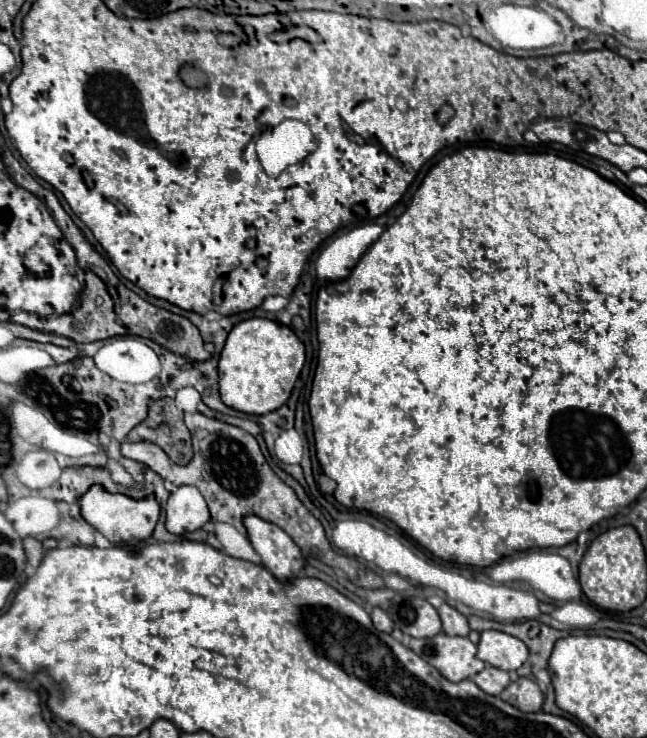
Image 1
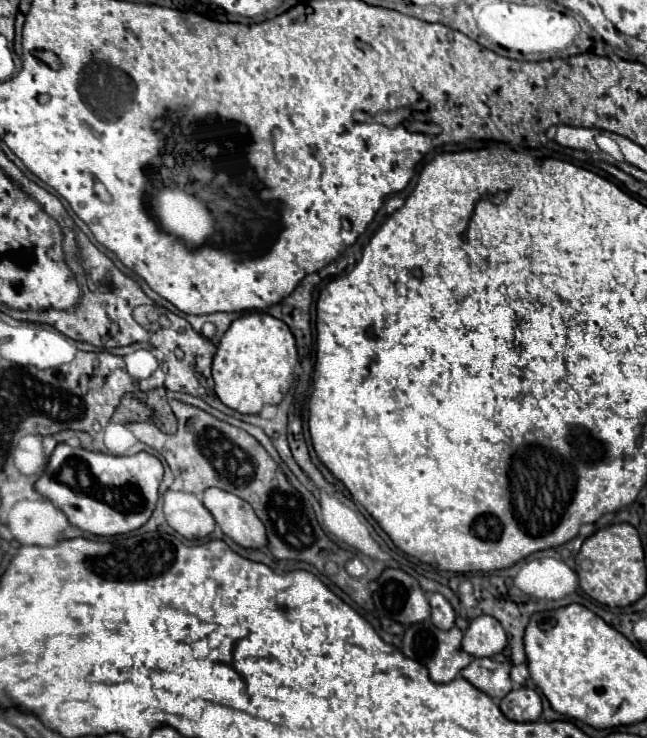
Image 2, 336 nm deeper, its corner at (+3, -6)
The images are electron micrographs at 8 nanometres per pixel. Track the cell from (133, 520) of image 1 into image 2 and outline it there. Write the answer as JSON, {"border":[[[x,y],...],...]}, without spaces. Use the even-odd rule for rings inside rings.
{"border":[[[62,443],[54,449],[46,471],[36,481],[36,491],[56,507],[62,507],[72,525],[92,535],[112,537],[134,531],[150,519],[158,501],[162,473],[160,459],[150,453],[116,457]]]}

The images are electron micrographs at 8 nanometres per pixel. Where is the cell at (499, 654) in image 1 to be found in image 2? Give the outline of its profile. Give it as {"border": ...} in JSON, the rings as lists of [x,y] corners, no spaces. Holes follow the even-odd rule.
{"border":[[[488,615],[472,619],[462,639],[462,649],[472,657],[496,657],[506,649],[506,645],[508,641],[502,625]]]}

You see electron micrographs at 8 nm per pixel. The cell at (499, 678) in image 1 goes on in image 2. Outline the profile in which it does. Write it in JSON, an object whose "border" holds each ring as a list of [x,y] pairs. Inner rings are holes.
{"border":[[[480,657],[462,669],[462,677],[492,699],[502,699],[512,689],[510,667],[510,661],[498,663],[494,659]]]}

